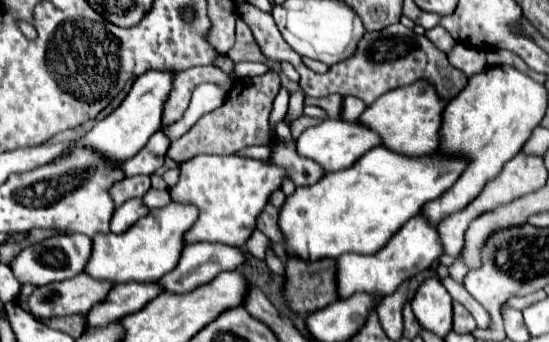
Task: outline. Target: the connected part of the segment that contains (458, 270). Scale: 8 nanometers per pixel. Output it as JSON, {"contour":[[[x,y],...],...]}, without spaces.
{"contour":[[[459,255],[457,259],[455,259],[455,263],[449,267],[449,275],[455,279],[455,281],[463,281],[463,277],[465,277],[465,273],[469,271],[469,267],[467,267],[467,263],[463,261],[463,257]]]}

